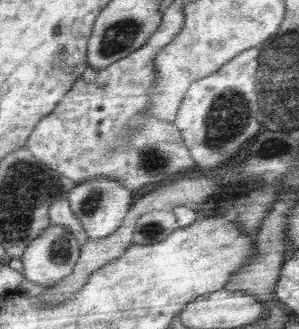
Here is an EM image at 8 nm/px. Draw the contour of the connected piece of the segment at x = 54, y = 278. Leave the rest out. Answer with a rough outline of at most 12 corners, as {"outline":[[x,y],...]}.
{"outline":[[49,225],[20,257],[23,275],[53,286],[70,277],[82,248]]}

